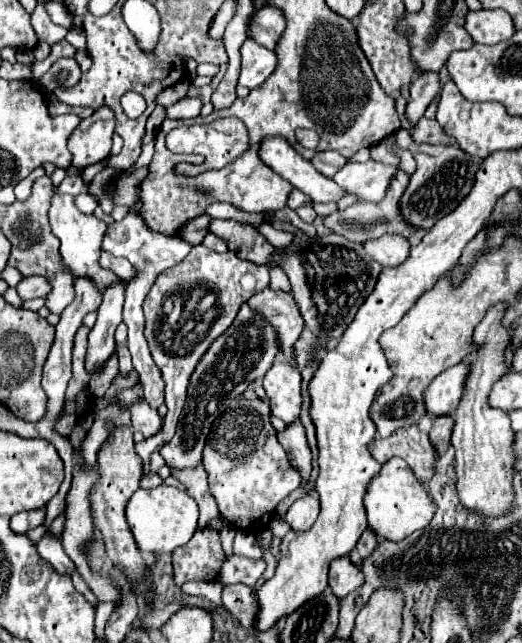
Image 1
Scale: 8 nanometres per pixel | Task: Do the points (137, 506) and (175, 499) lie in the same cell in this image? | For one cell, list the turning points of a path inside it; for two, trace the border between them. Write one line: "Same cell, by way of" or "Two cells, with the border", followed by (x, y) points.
Same cell, by way of (157, 509)

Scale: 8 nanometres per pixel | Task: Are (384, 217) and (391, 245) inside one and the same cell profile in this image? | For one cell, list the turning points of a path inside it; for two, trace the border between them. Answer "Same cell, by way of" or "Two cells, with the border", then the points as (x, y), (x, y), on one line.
Two cells, with the border (363, 243), (368, 241), (368, 239), (380, 238), (381, 236), (384, 236), (386, 233), (398, 234), (398, 237), (406, 238), (409, 241)

